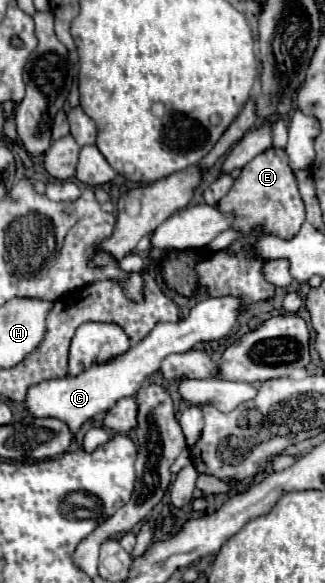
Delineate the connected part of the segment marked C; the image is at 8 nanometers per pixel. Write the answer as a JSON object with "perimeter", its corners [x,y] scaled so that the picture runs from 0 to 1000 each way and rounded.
{"perimeter":[[[637,509],[588,527],[582,540],[538,554],[489,554],[440,585],[428,585],[409,599],[366,609],[360,616],[286,626],[237,647],[151,650],[120,660],[102,660],[83,671],[83,705],[108,715],[175,715],[200,722],[218,743],[243,743],[249,729],[305,708],[329,708],[366,684],[415,681],[428,667],[458,654],[458,647],[489,636],[495,619],[526,605],[575,605],[606,588],[643,588],[692,578],[729,554],[735,544],[760,537],[742,509]]]}

